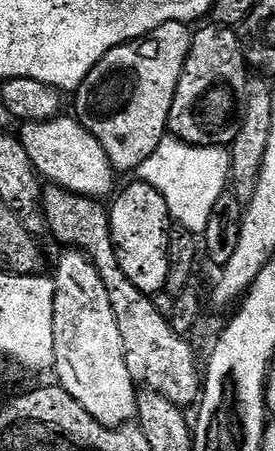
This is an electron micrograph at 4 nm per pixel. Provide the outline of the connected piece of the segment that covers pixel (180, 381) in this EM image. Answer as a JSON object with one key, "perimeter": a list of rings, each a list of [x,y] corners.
{"perimeter":[[[45,186],[42,191],[42,210],[47,230],[63,246],[84,252],[98,269],[110,293],[110,306],[114,308],[114,321],[122,333],[126,368],[130,377],[141,388],[166,397],[185,409],[191,408],[202,394],[202,367],[196,364],[196,351],[185,336],[174,333],[167,314],[156,308],[157,300],[143,295],[122,273],[112,244],[112,230],[108,224],[108,211],[103,202],[75,195],[61,187]]]}

